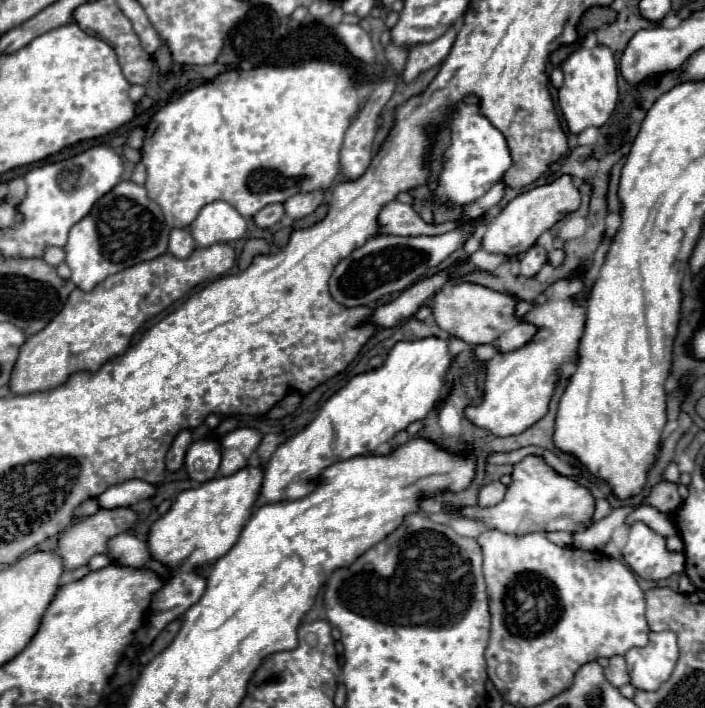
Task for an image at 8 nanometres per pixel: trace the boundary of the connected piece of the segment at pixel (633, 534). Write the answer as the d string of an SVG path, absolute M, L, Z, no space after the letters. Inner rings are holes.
M635 522L629 528L623 558L635 574L655 582L685 570L685 554L667 550L667 540L645 522Z

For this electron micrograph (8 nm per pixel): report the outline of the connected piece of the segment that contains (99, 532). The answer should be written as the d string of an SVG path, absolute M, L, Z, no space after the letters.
M99 508L95 514L75 522L69 530L63 532L61 540L59 540L59 546L55 548L55 552L63 558L63 566L65 570L75 570L83 564L87 564L93 556L97 554L107 554L109 552L109 542L123 534L123 532L129 532L133 528L133 524L139 520L139 514L131 508L113 508L113 510L107 510L107 508Z

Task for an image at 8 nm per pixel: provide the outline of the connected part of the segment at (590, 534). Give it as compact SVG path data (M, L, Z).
M617 508L613 510L607 518L599 520L597 524L581 530L581 532L575 532L573 534L573 546L575 548L581 548L581 550L591 550L591 552L601 552L603 546L611 540L611 534L615 528L619 528L627 514L631 512L633 508Z

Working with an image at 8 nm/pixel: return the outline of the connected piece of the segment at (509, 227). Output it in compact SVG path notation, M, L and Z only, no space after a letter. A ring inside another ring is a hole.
M563 174L557 180L553 180L551 184L535 186L535 188L519 194L517 198L513 198L499 212L499 216L495 220L491 220L491 224L487 226L487 230L483 234L481 246L489 252L495 252L495 254L517 256L517 254L525 252L527 248L531 248L543 232L551 230L561 218L575 212L579 206L581 206L579 188L575 186L575 182L569 174Z

